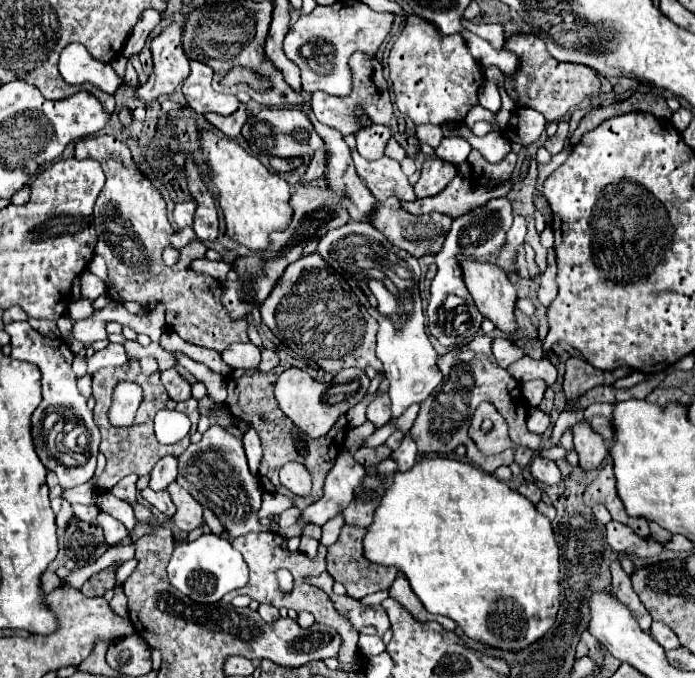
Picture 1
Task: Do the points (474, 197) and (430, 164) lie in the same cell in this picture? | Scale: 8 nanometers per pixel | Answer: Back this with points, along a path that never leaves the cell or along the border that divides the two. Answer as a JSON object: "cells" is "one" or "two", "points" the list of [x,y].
{"cells":"two","points":[[417,197],[423,198],[433,196],[436,195],[438,192],[445,190],[445,187],[459,173]]}

